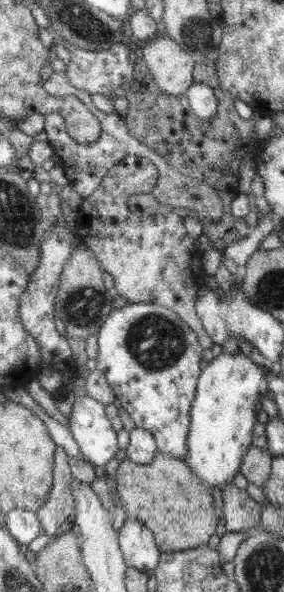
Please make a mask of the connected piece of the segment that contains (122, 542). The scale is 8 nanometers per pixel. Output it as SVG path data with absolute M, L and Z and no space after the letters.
M127 517L118 532L118 543L125 565L145 572L154 570L162 553L153 533L141 522Z

